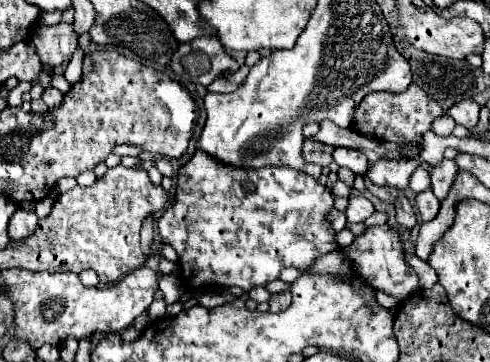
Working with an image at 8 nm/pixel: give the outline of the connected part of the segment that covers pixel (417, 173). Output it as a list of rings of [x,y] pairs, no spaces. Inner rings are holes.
[[[420,162],[420,166],[412,172],[410,176],[410,188],[420,194],[424,188],[430,188],[432,186],[432,180],[430,180],[430,170],[434,168],[434,164],[430,162]]]

